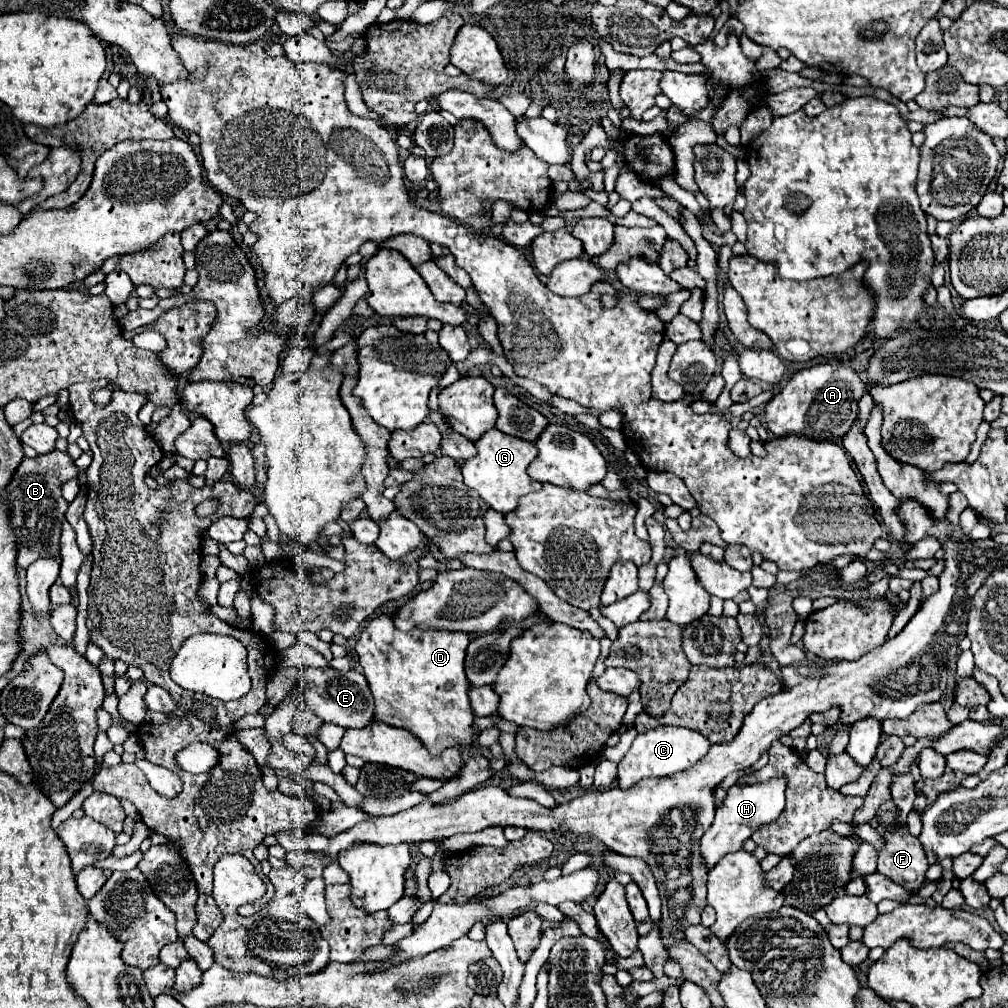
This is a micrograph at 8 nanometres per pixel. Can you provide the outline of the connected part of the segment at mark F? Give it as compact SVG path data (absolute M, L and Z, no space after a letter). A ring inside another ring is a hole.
M881 807L879 813L877 813L877 817L885 817L885 819L881 819L885 823L879 823L877 825L877 833L885 841L883 847L877 851L877 871L883 873L883 875L887 875L897 885L909 889L909 893L915 893L923 885L925 871L927 871L927 865L929 865L923 847L921 847L919 839L909 833L909 827L907 825L899 825L897 823L897 817L891 811L885 811Z

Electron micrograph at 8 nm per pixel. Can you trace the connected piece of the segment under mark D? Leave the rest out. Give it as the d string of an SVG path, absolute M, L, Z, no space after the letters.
M391 615L375 617L361 633L355 655L361 665L363 675L367 677L369 689L375 699L375 721L387 723L391 727L407 729L413 733L433 757L439 757L449 747L469 745L475 741L479 731L473 727L475 713L469 705L469 679L465 677L465 651L469 645L467 633L449 633L449 631L431 631L425 627L415 627L411 631L399 631L393 625Z

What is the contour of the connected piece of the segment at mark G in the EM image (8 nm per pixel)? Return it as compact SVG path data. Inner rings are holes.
M489 429L477 443L477 455L463 465L463 481L471 489L475 489L483 501L499 513L509 513L517 507L519 499L525 493L539 491L543 485L541 481L533 481L527 473L529 463L537 457L537 447L531 441L521 441L519 437L509 437L499 429Z

